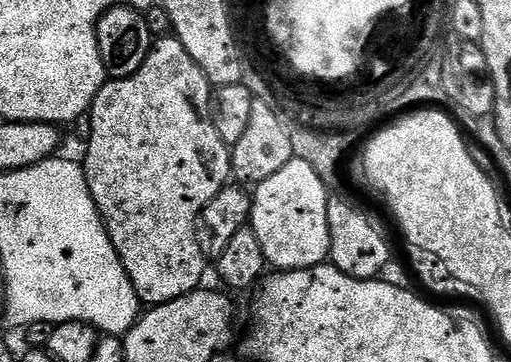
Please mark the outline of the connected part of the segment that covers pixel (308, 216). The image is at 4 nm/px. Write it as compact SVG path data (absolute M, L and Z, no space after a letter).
M295 157L274 177L266 177L266 181L255 184L252 195L252 217L250 226L262 245L262 253L273 268L282 271L301 271L307 267L319 267L328 259L330 249L330 225L326 225L326 205L330 188L314 173L314 168Z

